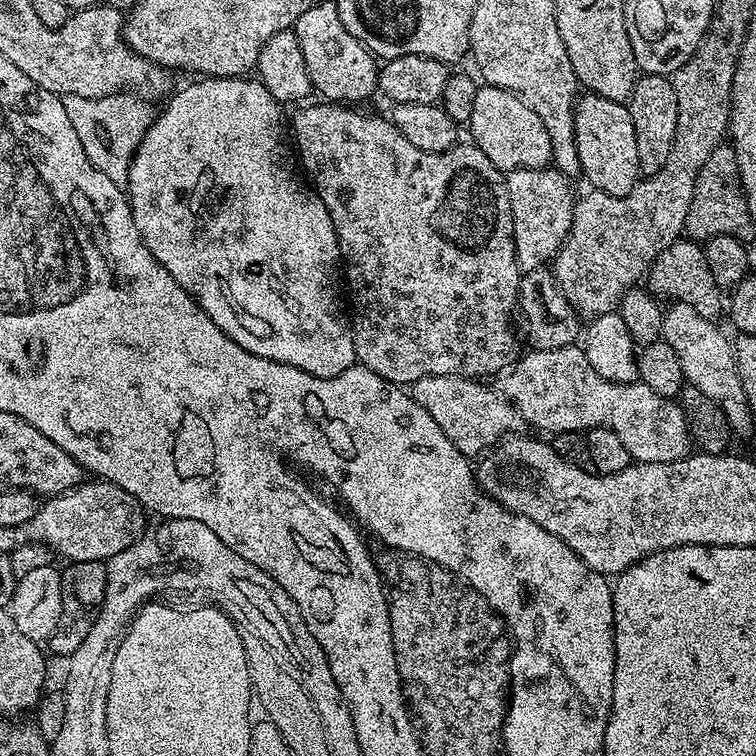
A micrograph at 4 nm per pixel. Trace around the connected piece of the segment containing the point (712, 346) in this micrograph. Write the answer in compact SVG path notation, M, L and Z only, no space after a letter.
M672 302L664 313L663 339L678 354L680 369L691 387L702 390L706 398L714 398L726 414L733 433L744 436L752 428L754 413L750 410L746 390L742 386L740 371L736 365L736 350L733 341L720 333L720 328L709 317L698 314L694 306Z

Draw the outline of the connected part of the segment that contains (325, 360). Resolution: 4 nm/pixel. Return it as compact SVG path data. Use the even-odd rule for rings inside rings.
M196 78L193 80L196 81L186 85L165 106L161 116L159 113L153 119L148 133L142 138L130 162L126 195L128 205L132 207L134 226L138 226L138 234L146 250L150 250L150 254L165 268L170 278L174 278L174 282L178 282L178 286L182 286L182 290L186 290L188 296L194 297L196 305L212 319L214 326L218 326L238 346L242 346L255 356L261 356L279 364L289 364L298 370L306 370L318 378L334 378L342 374L342 370L351 368L357 363L352 341L352 326L346 315L345 301L342 299L340 247L334 222L330 222L330 210L326 210L322 198L305 183L294 163L294 156L286 139L285 125L284 128L280 125L281 105L270 94L270 90L266 90L266 86L256 78Z

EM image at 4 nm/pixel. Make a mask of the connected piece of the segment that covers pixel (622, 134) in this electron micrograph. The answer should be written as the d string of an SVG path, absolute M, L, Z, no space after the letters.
M591 94L581 95L576 102L574 134L576 135L578 162L583 179L588 179L592 183L589 185L598 192L605 192L611 196L630 194L641 179L641 175L638 166L638 141L634 138L634 122L630 118L627 103Z

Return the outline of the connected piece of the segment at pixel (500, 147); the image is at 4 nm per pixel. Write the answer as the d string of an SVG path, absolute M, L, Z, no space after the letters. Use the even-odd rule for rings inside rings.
M477 87L474 98L474 114L470 114L467 127L472 128L471 143L507 174L515 168L546 168L552 164L550 134L542 126L542 118L526 106L526 102L505 88Z

